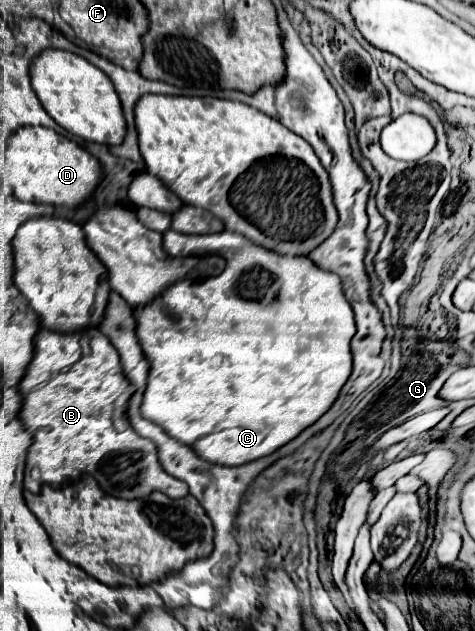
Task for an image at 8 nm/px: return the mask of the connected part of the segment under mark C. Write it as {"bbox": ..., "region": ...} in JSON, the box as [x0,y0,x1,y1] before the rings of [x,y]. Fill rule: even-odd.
{"bbox":[134,231,356,465],"region":[[[166,231],[164,233],[164,251],[170,257],[190,257],[190,255],[220,255],[226,259],[226,267],[220,275],[208,277],[208,279],[178,279],[170,287],[166,287],[158,299],[160,301],[150,301],[144,307],[134,309],[134,321],[136,321],[136,337],[138,343],[148,359],[150,371],[148,371],[148,387],[144,393],[142,401],[142,415],[154,423],[158,423],[168,435],[174,439],[186,443],[186,445],[196,445],[196,451],[200,457],[206,461],[218,463],[218,465],[242,465],[250,463],[254,459],[260,459],[264,455],[270,455],[290,439],[294,439],[302,429],[312,425],[332,403],[336,401],[340,387],[346,383],[350,371],[352,371],[352,355],[350,355],[350,341],[356,333],[354,325],[354,313],[350,303],[344,297],[344,291],[340,287],[340,277],[332,271],[320,269],[316,263],[312,263],[310,257],[296,257],[296,255],[282,255],[272,249],[260,247],[254,241],[246,239],[240,233],[234,231],[220,231],[212,235],[184,235],[176,231]]]}

